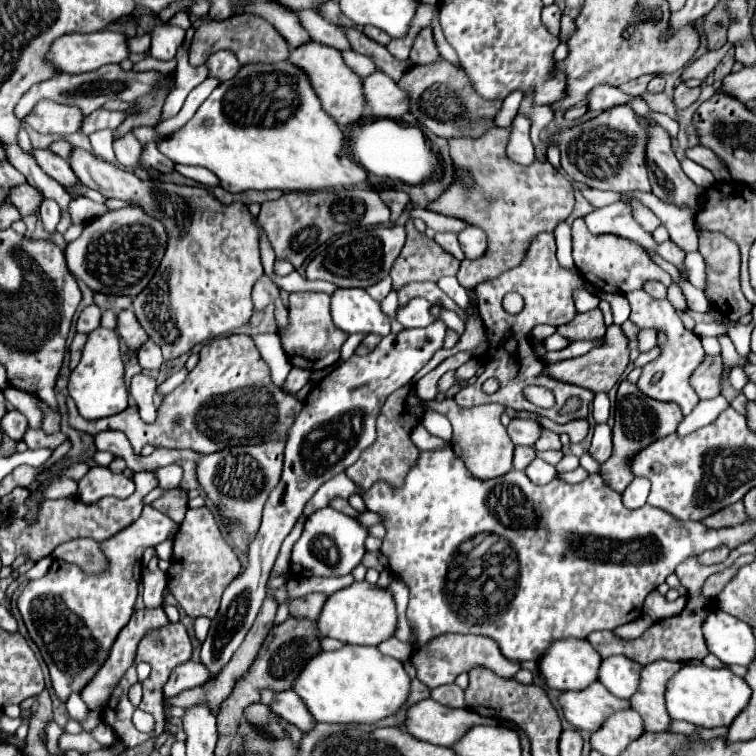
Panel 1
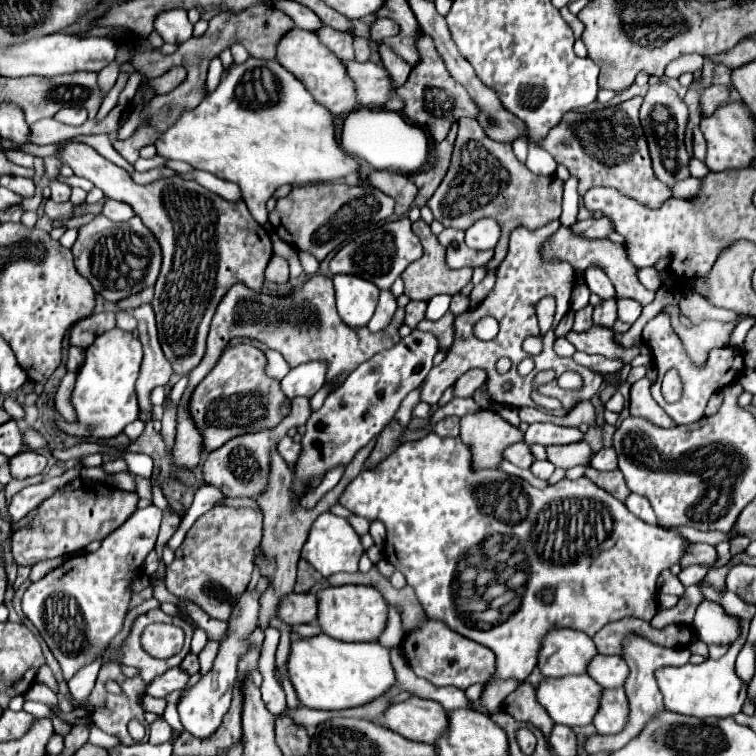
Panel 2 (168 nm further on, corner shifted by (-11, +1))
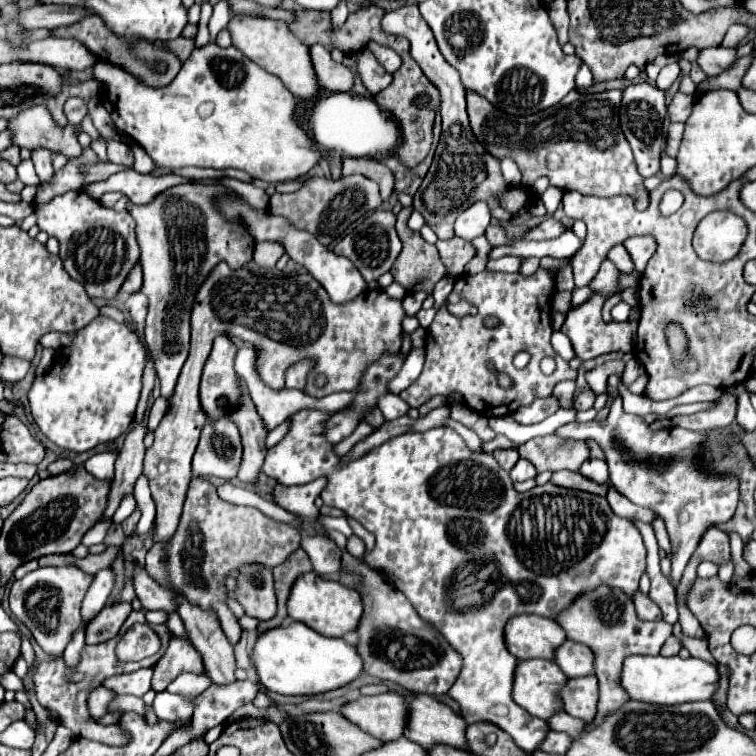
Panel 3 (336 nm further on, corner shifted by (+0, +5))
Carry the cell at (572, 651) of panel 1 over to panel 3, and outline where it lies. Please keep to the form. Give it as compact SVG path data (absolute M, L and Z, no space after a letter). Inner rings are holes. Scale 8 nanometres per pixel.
M520 614L506 626L508 650L518 660L554 660L556 650L564 644L566 634L562 626L550 618Z

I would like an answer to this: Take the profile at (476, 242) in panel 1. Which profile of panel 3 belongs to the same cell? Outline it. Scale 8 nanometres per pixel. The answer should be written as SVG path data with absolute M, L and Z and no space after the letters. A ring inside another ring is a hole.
M476 202L458 216L458 220L454 224L454 232L456 232L458 238L462 238L466 242L472 242L474 238L484 234L490 220L492 218L490 218L488 206L484 206L484 202Z

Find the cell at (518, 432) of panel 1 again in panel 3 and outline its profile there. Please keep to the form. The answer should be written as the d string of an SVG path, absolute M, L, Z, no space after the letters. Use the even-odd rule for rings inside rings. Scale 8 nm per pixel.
M618 398L612 402L610 414L604 422L570 422L560 426L554 434L564 440L596 440L610 466L610 484L632 504L654 510L666 522L672 540L670 582L674 586L680 582L684 566L698 548L704 532L710 526L728 522L736 512L740 490L738 476L712 472L702 466L700 454L708 442L708 430L696 432L678 426L652 430L640 416L624 412L622 398Z

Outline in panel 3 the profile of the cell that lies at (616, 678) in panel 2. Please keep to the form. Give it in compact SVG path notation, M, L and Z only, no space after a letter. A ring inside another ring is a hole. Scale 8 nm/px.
M566 640L564 646L560 646L560 650L556 652L556 660L554 662L570 678L592 676L594 674L594 652L592 652L592 648L580 644L580 642Z

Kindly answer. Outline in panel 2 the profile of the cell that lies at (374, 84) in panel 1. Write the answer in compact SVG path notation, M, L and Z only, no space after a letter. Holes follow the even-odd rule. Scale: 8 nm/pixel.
M343 62L347 68L349 78L355 82L357 90L357 102L361 106L379 108L385 106L389 98L389 90L393 88L393 82L383 66L377 66L373 62Z

